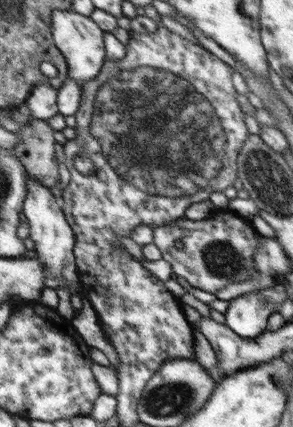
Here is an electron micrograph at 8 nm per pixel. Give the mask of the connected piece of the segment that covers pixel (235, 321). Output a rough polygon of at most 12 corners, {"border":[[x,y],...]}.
{"border":[[261,293],[230,300],[224,324],[241,338],[266,330],[277,312]]}

